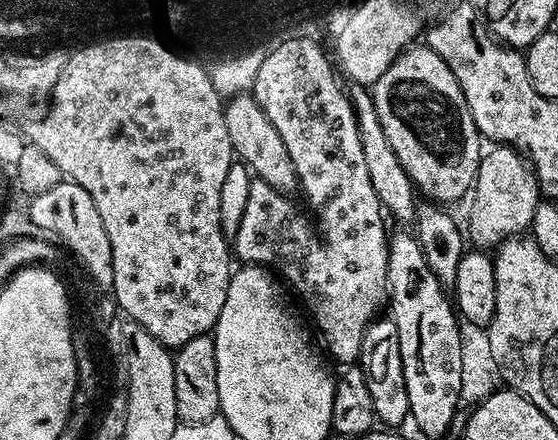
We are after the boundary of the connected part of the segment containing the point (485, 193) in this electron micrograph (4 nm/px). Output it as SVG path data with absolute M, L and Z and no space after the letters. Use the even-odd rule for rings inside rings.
M495 143L490 148L479 158L475 183L469 194L471 214L467 217L467 225L465 223L466 236L479 251L494 250L508 237L526 234L531 227L533 211L537 211L541 200L539 180L527 158L509 145Z

